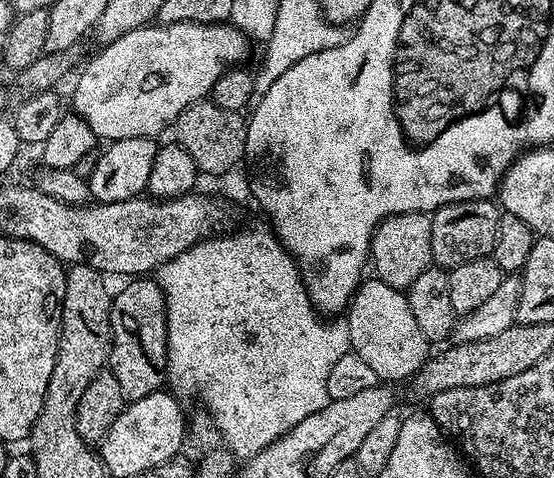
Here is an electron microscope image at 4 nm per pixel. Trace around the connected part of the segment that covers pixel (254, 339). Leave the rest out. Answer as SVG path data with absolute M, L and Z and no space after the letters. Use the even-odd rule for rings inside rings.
M245 228L242 232L235 231L219 236L210 236L209 239L200 240L195 246L183 250L183 254L171 258L157 269L155 279L165 299L168 383L171 385L172 391L182 397L201 396L202 402L206 404L202 405L219 426L227 447L232 450L238 461L244 462L255 454L259 454L267 446L271 446L271 442L275 442L295 426L299 426L299 422L303 422L303 418L311 418L311 414L323 410L323 406L329 404L327 377L331 374L335 362L339 362L339 358L350 355L351 349L349 346L348 319L333 318L330 319L333 320L330 324L324 324L321 321L324 319L313 307L311 298L305 289L301 271L297 269L297 263L293 261L293 255L281 245L280 240L273 235L272 231L264 230L265 232L260 232L257 228Z

